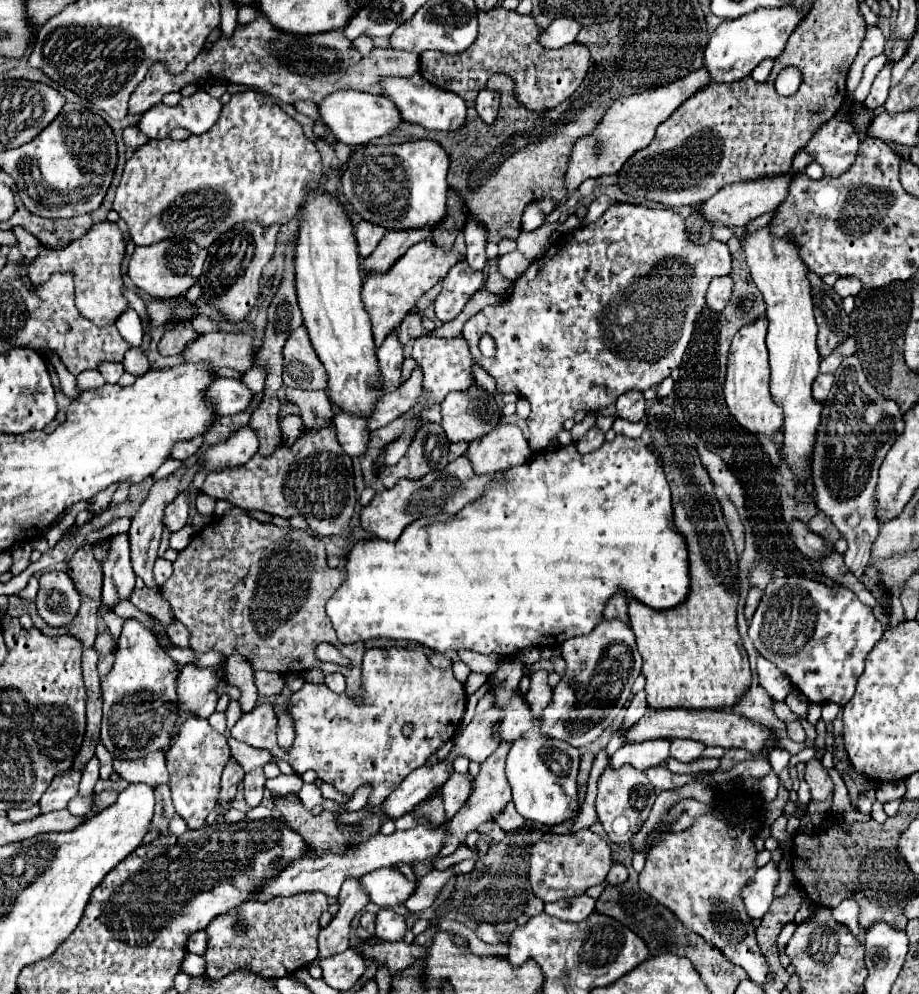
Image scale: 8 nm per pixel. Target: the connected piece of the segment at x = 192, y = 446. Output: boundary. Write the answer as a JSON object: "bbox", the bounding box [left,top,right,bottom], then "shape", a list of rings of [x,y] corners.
{"bbox":[170,436,204,460],"shape":[[[194,436],[188,442],[174,442],[170,456],[176,460],[186,460],[202,446],[202,442],[204,442],[204,436]]]}

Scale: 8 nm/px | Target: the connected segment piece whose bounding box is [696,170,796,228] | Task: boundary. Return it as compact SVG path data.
M790 170L776 178L762 178L756 182L752 180L752 182L738 182L732 186L724 186L718 194L714 194L712 198L708 198L700 206L696 206L696 214L702 222L710 224L712 228L718 228L718 226L720 228L744 228L754 218L774 210L778 206L778 202L782 202L786 198L788 182L790 182L792 174L796 174L796 170Z

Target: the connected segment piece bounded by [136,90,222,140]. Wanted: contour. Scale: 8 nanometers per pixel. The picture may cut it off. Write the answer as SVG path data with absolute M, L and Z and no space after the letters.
M198 90L190 98L182 98L178 106L170 108L166 104L156 104L140 116L136 126L148 140L162 140L176 128L202 134L214 126L220 110L222 104L218 98L212 98L206 90Z

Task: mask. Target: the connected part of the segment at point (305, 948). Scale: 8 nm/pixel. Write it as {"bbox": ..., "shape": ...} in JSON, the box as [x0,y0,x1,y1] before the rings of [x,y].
{"bbox":[206,892,328,978],"shape":[[[302,892],[294,896],[278,896],[268,902],[250,900],[242,906],[220,914],[206,928],[210,940],[206,958],[206,974],[224,978],[226,974],[250,968],[262,978],[282,978],[308,966],[318,956],[318,918],[326,912],[328,900],[322,892]]]}

